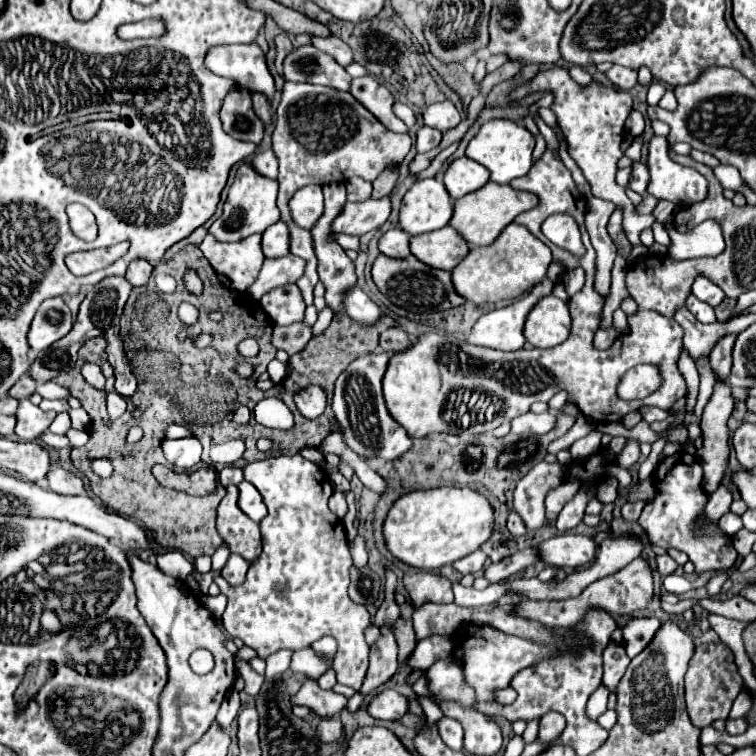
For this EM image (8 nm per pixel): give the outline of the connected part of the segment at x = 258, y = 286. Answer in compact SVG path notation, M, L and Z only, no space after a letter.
M285 255L283 259L265 259L257 281L247 289L247 293L255 301L260 301L267 291L295 283L303 273L305 273L305 263L295 255Z

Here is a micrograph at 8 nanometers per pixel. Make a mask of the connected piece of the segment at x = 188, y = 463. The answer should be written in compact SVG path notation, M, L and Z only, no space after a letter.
M195 437L163 441L165 459L183 471L193 469L201 461L201 451L203 451L203 447L201 447L199 439L195 439Z

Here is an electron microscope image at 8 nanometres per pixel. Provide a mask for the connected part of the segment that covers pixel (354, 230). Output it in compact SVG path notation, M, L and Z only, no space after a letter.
M389 195L381 199L367 199L361 203L345 203L343 211L331 223L333 231L347 233L347 235L363 235L381 227L391 213L391 199Z

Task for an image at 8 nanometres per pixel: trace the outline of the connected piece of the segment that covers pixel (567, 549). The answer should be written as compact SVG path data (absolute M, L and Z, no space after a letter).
M567 533L567 535L559 535L543 541L539 549L541 549L541 559L547 565L575 569L593 561L597 557L599 545L593 537Z

